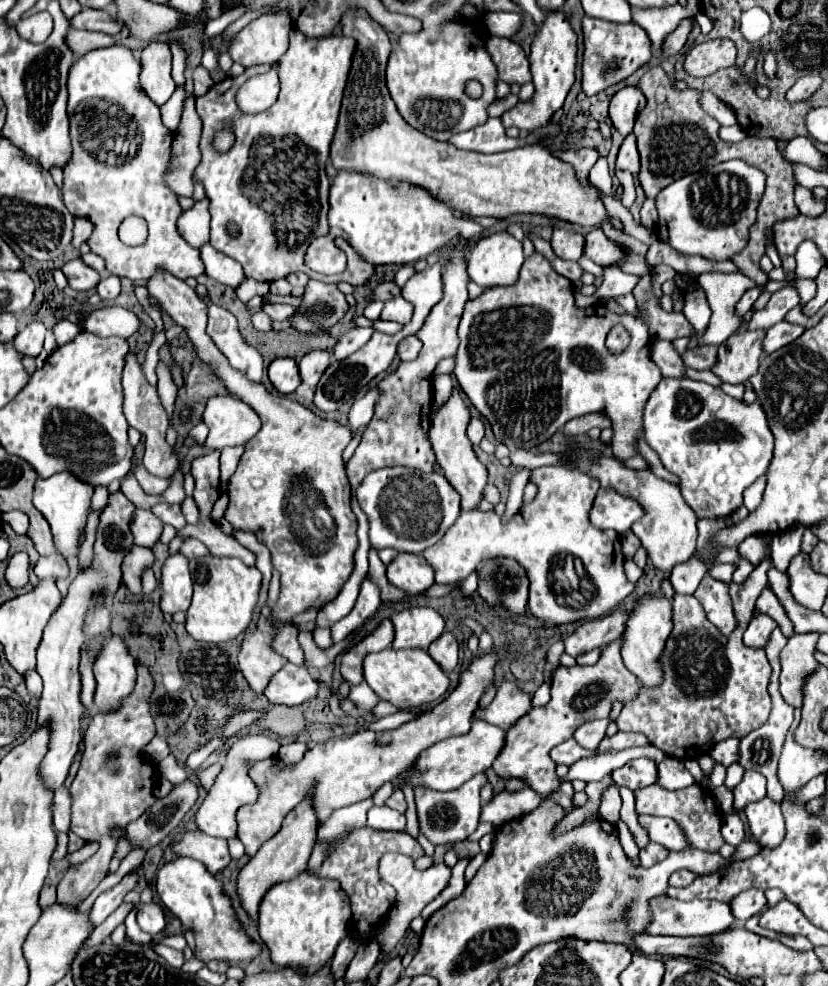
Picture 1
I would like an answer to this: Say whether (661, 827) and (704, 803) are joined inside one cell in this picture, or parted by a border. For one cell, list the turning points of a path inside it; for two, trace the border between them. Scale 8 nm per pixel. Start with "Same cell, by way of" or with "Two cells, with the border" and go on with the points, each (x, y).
Two cells, with the border (639, 817), (650, 815), (671, 818), (684, 833), (688, 847)

